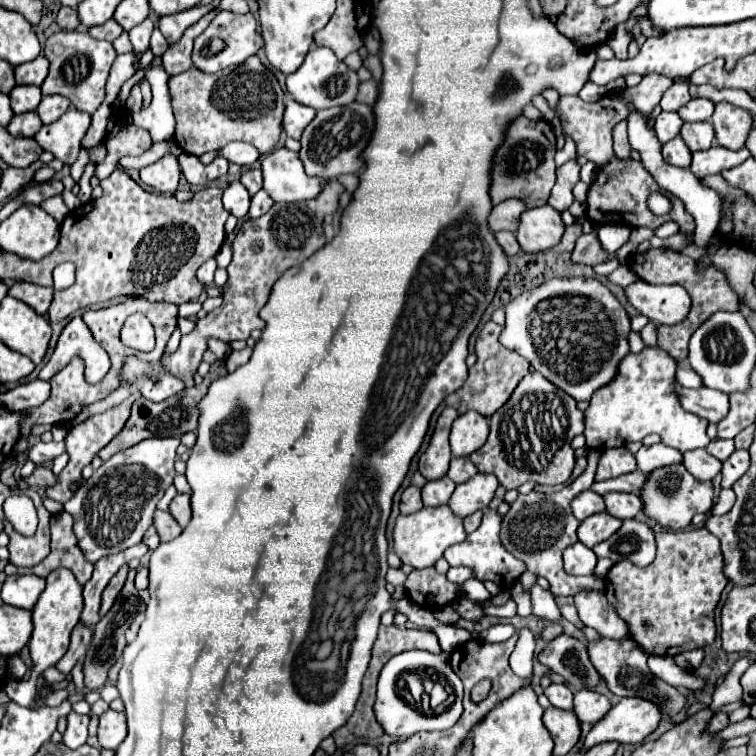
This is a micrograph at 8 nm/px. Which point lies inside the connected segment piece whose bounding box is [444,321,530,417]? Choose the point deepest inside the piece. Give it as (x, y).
(490, 382)

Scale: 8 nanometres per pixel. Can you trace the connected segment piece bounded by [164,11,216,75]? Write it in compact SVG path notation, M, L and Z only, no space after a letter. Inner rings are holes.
M210 11L208 15L204 15L198 23L194 23L192 27L188 27L184 31L184 35L182 35L182 39L178 43L174 43L172 47L166 49L166 53L164 53L164 67L166 67L168 75L178 75L178 73L182 73L182 71L192 67L192 61L190 61L192 41L194 41L194 37L198 37L208 27L208 23L212 21L214 15L216 15L216 11Z

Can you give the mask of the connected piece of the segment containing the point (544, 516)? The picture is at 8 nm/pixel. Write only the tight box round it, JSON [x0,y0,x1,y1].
[500,449,604,595]

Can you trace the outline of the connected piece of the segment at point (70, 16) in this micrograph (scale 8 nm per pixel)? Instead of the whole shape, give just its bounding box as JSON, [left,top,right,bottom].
[56,7,80,31]

